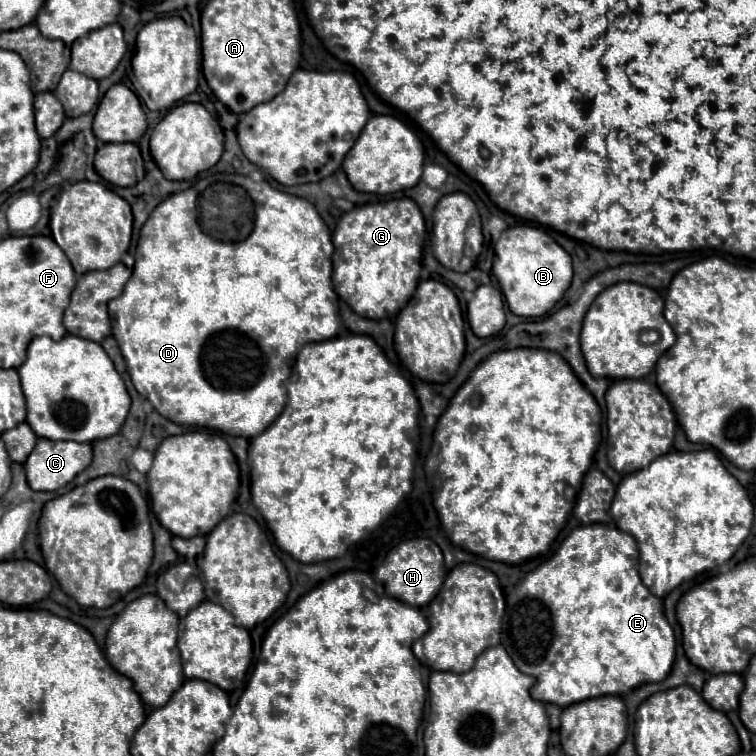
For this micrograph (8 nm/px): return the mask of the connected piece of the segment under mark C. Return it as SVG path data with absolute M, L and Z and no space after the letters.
M38 439L32 455L28 455L24 469L28 477L28 485L34 491L56 491L70 483L80 471L84 471L92 461L92 445L90 443L76 443L76 441L52 441L52 439Z

